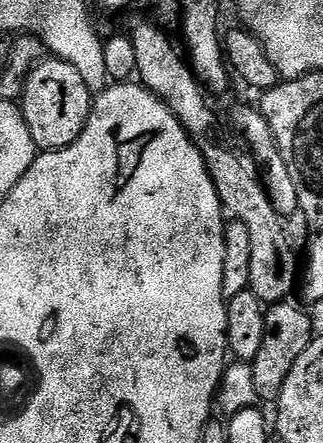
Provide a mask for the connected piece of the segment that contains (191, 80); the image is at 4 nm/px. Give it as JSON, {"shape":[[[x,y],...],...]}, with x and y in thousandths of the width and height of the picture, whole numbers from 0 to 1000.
{"shape":[[[443,50],[399,77],[421,117],[418,167],[427,183],[458,203],[471,203],[548,262],[548,271],[560,271],[560,280],[604,318],[604,332],[628,345],[641,386],[672,424],[672,442],[684,451],[700,490],[743,501],[771,524],[768,641],[783,668],[796,668],[820,686],[873,684],[901,673],[901,652],[910,646],[916,652],[920,630],[932,619],[929,594],[926,600],[913,594],[913,573],[889,549],[889,519],[876,512],[879,485],[861,483],[845,470],[793,386],[774,372],[765,377],[703,332],[700,316],[678,305],[678,293],[666,287],[666,257],[641,233],[644,214],[632,196],[604,176],[570,124],[554,124],[514,77],[489,68],[498,65],[489,56],[480,59]]]}

